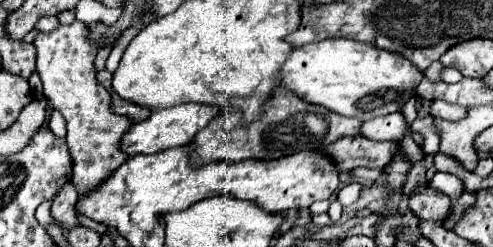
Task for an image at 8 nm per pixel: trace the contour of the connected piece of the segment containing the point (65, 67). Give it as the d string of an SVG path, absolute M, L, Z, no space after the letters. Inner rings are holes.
M74 21L72 25L60 25L52 33L38 33L34 45L38 51L36 69L44 85L44 95L52 107L64 115L68 125L66 143L74 163L72 183L78 191L78 197L84 199L128 159L120 145L124 133L134 123L126 115L116 115L112 111L112 97L96 79L94 59L98 47L92 43L90 27L86 23Z

